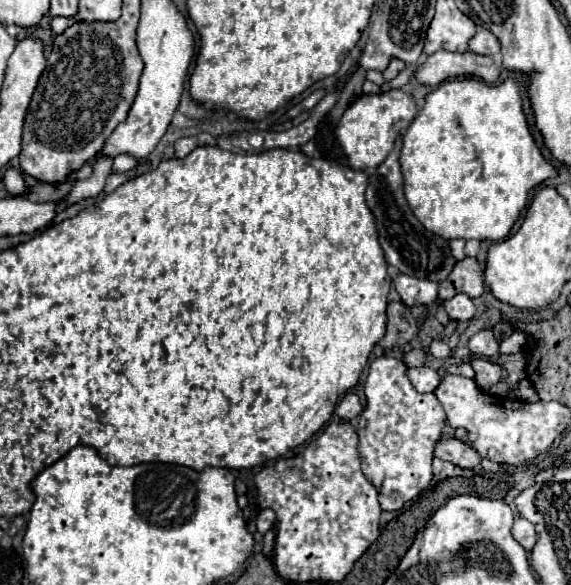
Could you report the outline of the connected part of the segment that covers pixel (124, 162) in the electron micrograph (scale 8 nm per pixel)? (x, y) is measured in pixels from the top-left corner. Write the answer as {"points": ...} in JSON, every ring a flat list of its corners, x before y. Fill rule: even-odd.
{"points":[[121,154,113,160,113,166,115,166,115,172,127,172,127,170,133,170,137,166,137,160,127,156,127,154]]}

